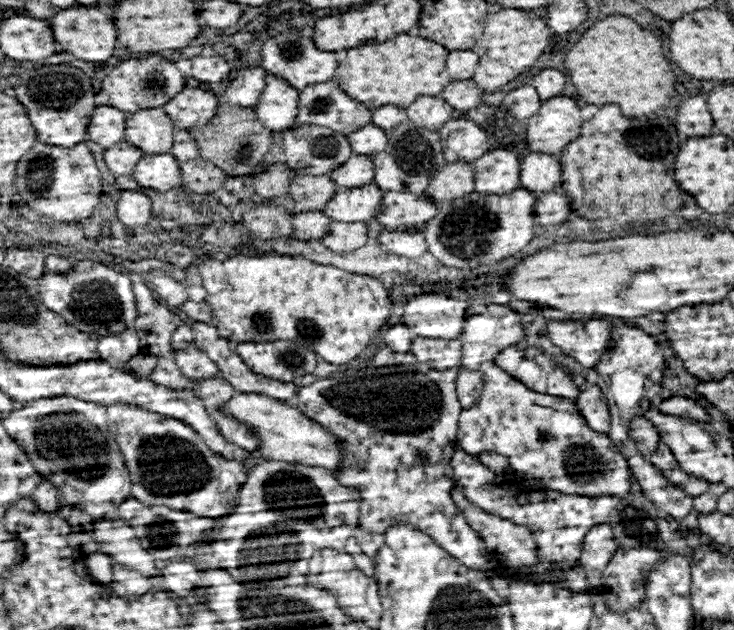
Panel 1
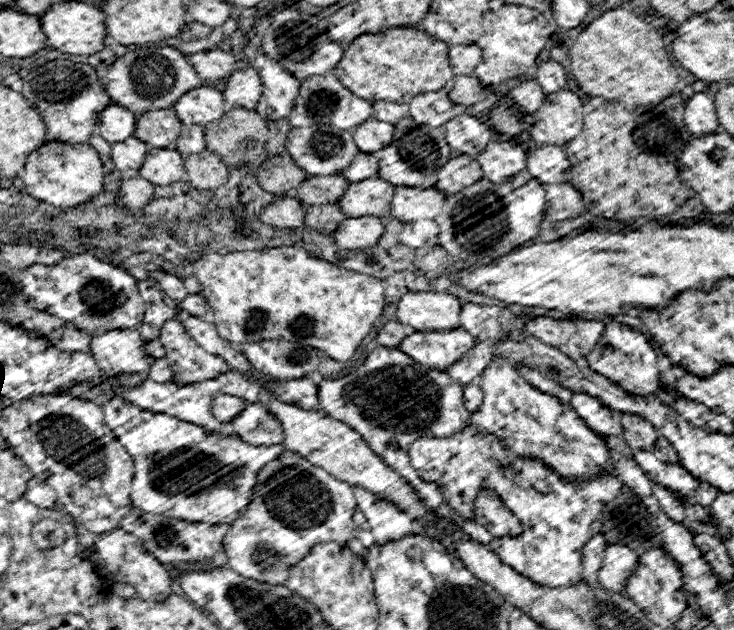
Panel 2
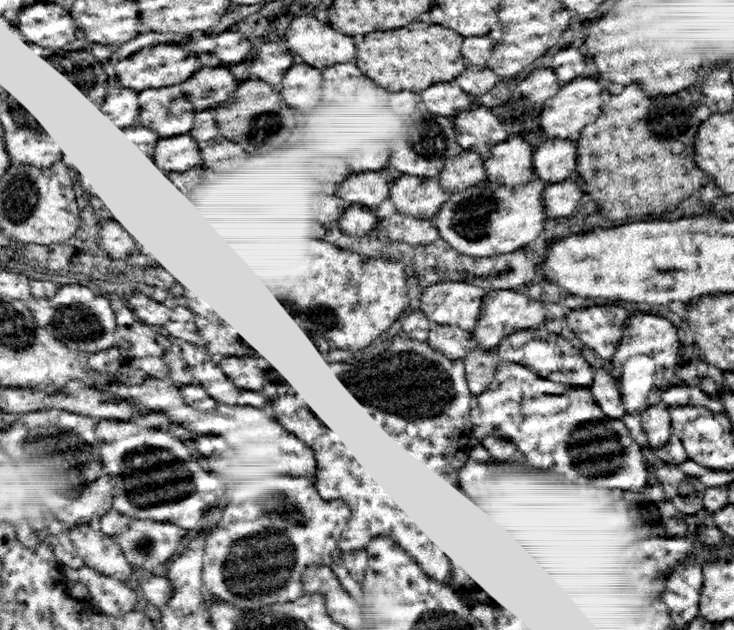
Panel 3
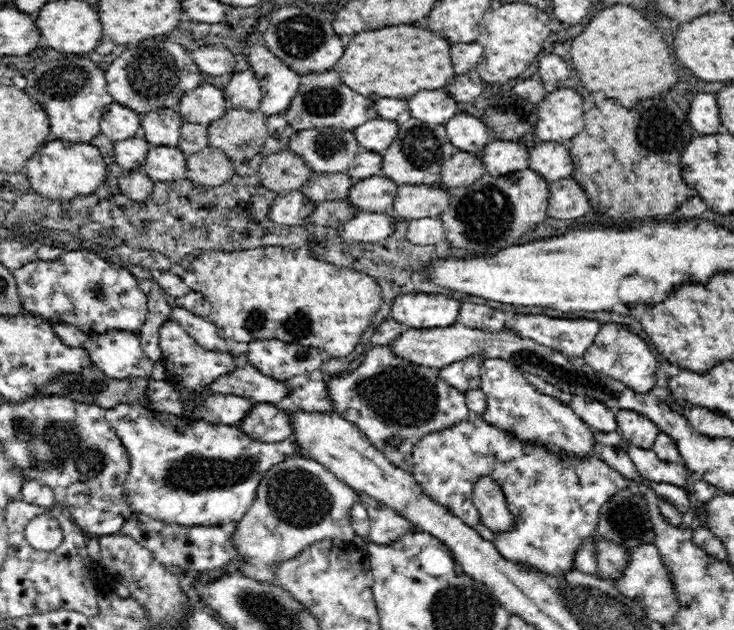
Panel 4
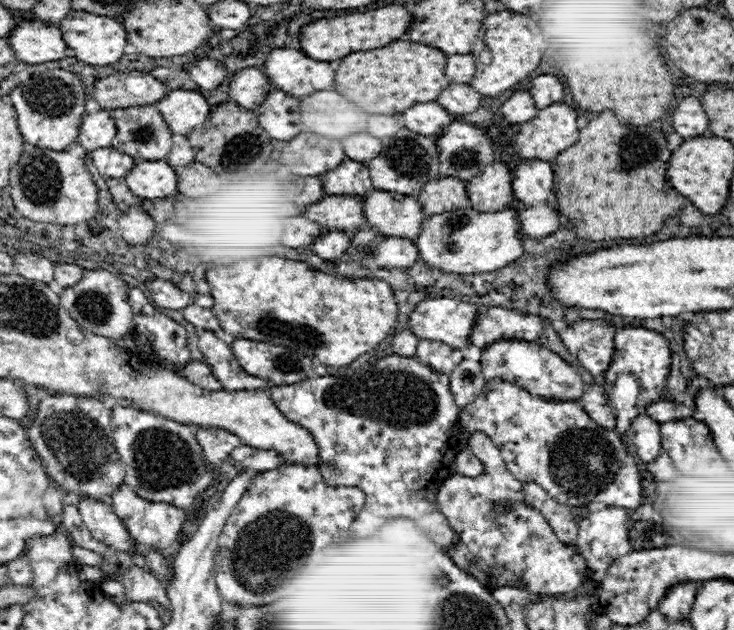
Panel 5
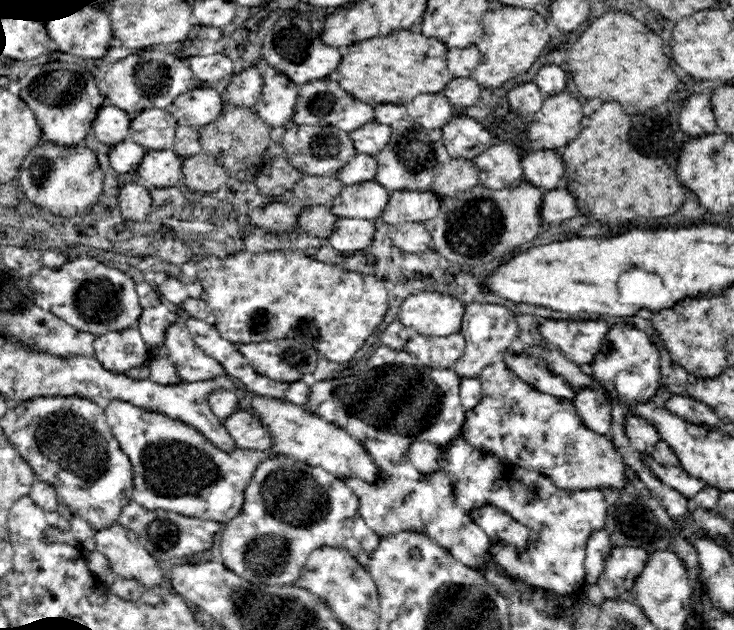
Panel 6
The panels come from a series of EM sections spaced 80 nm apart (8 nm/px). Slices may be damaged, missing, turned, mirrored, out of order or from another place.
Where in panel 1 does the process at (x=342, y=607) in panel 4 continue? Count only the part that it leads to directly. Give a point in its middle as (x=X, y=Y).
(x=357, y=595)

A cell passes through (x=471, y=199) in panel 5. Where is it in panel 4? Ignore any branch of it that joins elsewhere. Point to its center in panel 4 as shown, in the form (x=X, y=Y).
(x=501, y=158)

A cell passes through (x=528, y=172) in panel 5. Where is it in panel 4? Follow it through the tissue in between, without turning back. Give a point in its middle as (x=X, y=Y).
(x=552, y=162)

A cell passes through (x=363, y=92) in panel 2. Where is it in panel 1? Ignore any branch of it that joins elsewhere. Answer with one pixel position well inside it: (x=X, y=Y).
(x=396, y=73)

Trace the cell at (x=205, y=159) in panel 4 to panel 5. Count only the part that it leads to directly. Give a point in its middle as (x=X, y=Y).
(x=196, y=180)

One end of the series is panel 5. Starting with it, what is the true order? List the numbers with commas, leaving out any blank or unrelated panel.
5, 3, 1, 6, 2, 4

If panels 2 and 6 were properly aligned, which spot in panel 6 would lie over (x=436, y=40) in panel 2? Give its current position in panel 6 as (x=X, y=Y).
(x=436, y=40)

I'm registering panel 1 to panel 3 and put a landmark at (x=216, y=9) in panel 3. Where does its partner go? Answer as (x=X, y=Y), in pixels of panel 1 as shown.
(x=194, y=32)

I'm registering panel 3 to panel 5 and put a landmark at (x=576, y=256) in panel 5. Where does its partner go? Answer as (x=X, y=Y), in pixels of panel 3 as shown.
(x=592, y=240)

